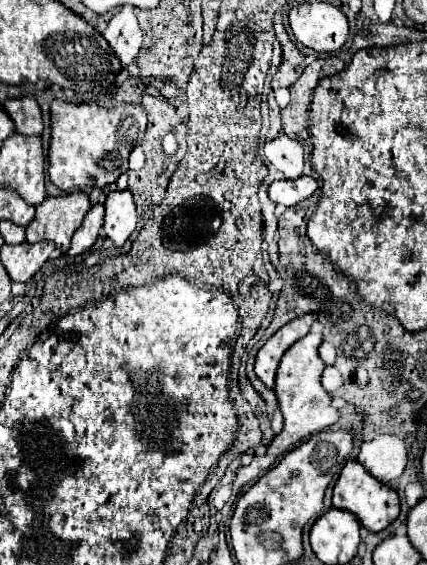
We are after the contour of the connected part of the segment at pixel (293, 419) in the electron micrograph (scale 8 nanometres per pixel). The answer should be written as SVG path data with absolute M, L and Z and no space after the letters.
M307 333L283 355L277 375L275 375L275 389L273 389L279 401L279 409L283 413L283 421L285 421L283 431L269 443L265 455L255 455L249 467L237 469L237 477L233 483L233 497L229 505L235 501L235 495L241 491L241 487L245 487L249 481L255 481L259 475L263 475L279 457L283 457L289 449L293 449L301 439L337 423L339 411L331 407L331 397L321 387L321 373L325 369L325 363L319 359L319 353L317 353L319 345L321 345L321 333Z

